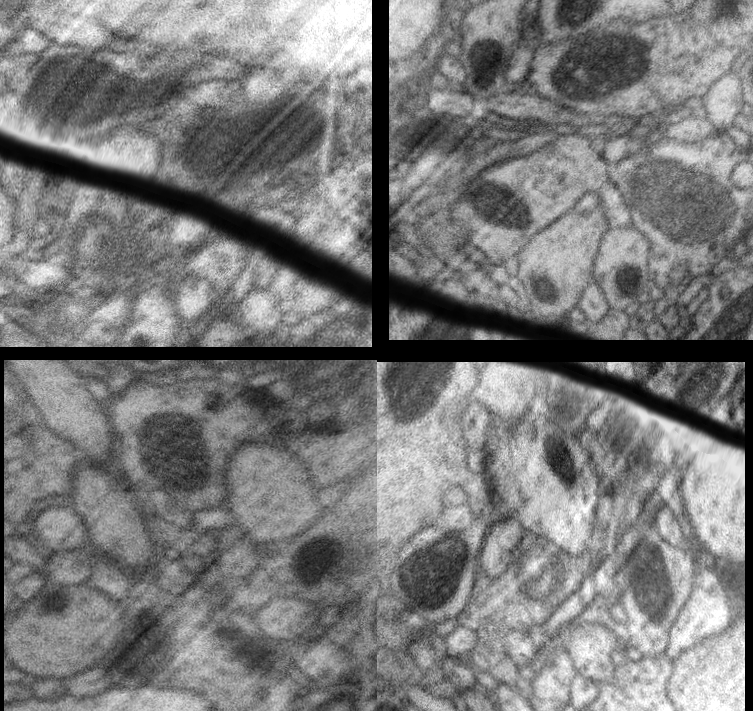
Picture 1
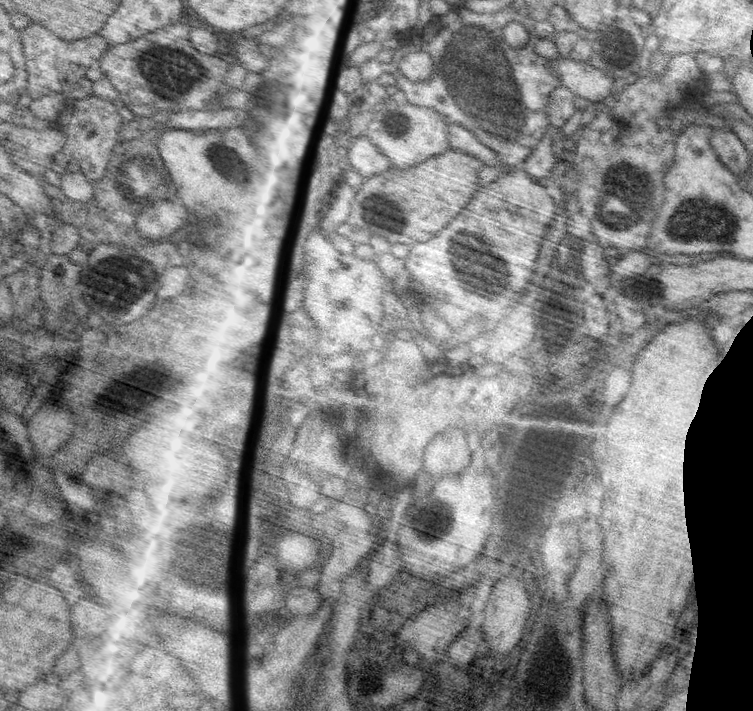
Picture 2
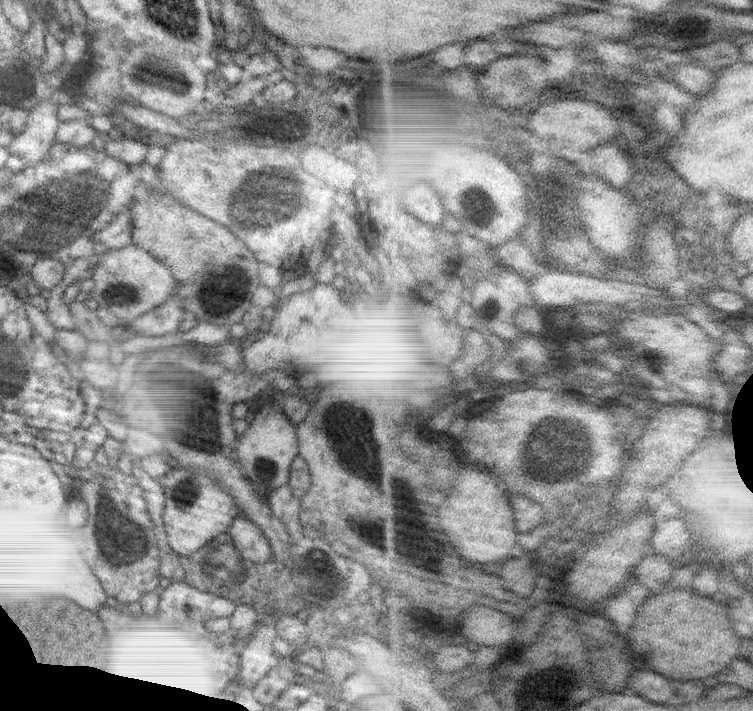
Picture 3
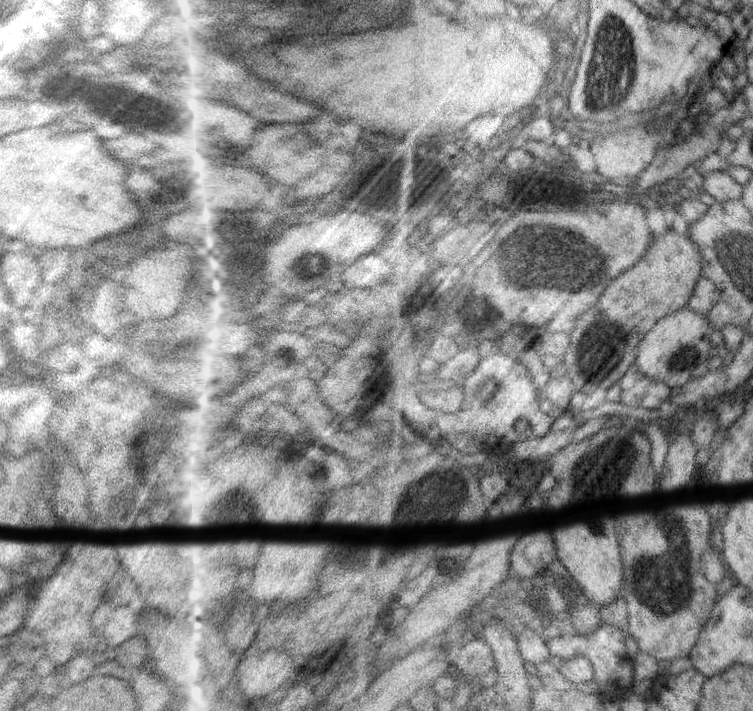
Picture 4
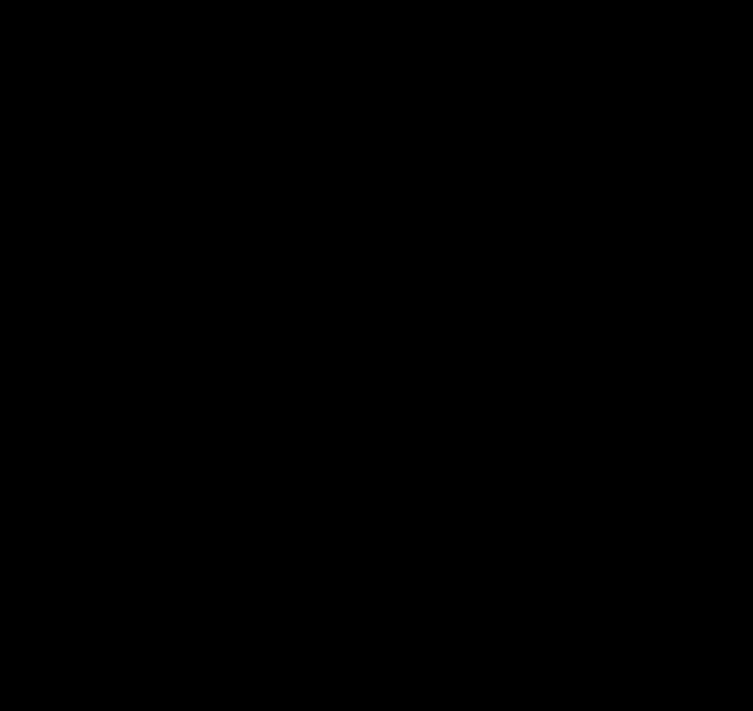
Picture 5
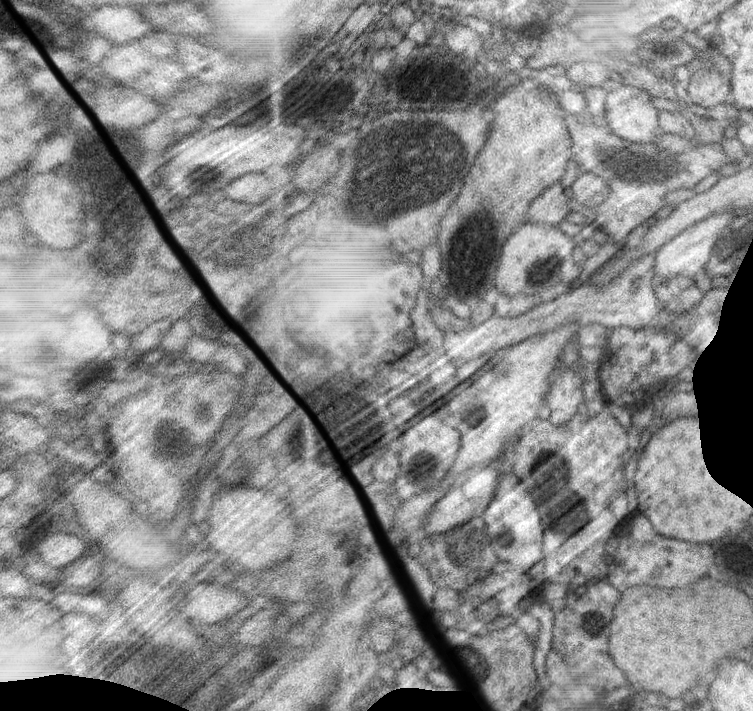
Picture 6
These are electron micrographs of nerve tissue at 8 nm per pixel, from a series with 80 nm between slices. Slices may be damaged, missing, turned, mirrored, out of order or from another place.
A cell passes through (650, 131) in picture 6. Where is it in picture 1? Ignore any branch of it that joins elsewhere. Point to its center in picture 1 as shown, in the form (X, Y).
(725, 102)

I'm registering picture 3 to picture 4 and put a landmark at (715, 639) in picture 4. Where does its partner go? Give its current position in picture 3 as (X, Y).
(84, 579)

